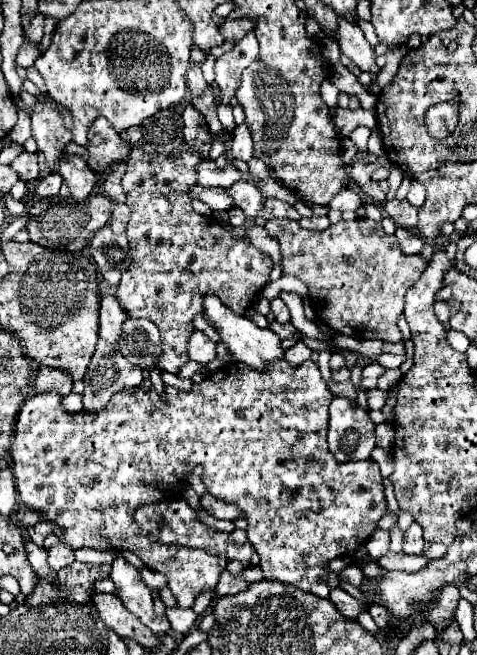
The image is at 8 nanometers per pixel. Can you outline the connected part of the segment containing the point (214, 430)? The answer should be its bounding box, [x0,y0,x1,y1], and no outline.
[12,359,388,609]

